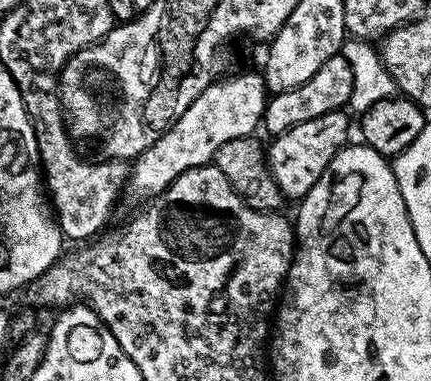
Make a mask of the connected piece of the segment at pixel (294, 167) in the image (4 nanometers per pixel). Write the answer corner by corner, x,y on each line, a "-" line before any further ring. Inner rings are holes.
340,110
321,114
321,118
309,118
309,122
301,122
301,126
293,126
293,130
285,130
270,141
271,148
269,144
265,152
267,169
288,201
302,201
313,190
313,182
325,174
325,166
333,162
342,148
348,147
347,135
353,132
353,124
347,121
346,115
346,111

